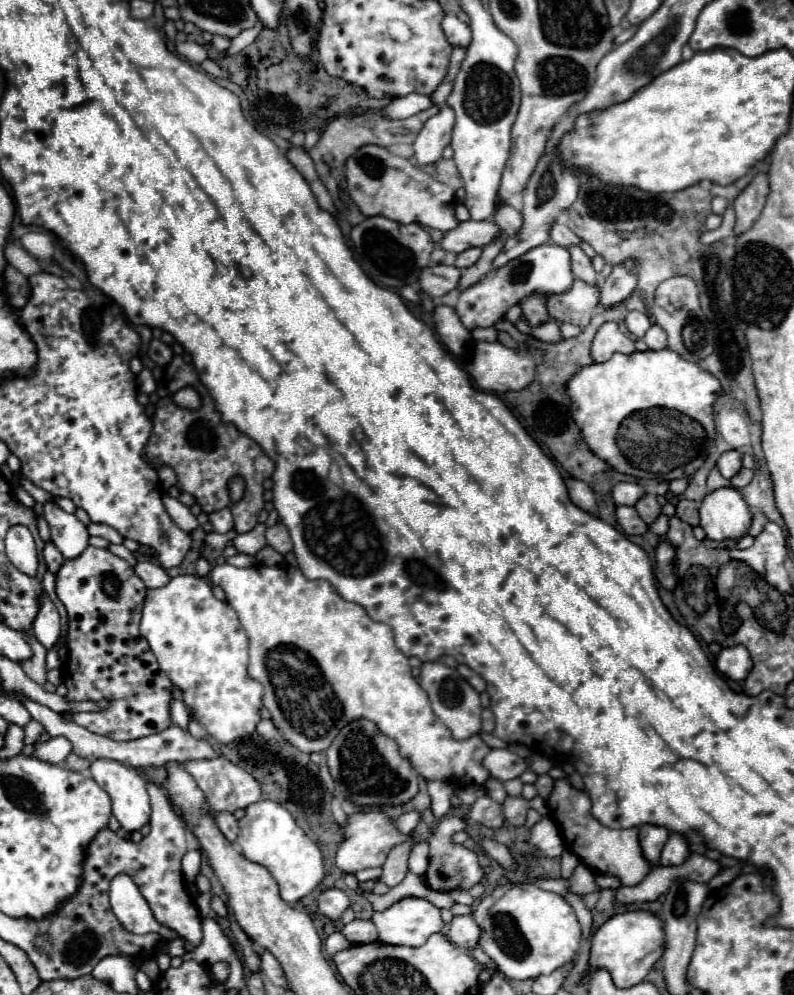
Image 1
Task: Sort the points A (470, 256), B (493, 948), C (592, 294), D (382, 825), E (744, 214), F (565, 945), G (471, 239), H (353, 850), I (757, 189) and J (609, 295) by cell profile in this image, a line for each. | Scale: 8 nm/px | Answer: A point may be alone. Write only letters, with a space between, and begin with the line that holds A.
A
B F
C
D H
E I
G
J

